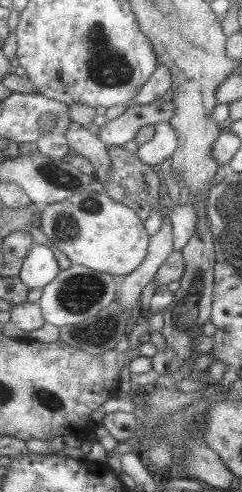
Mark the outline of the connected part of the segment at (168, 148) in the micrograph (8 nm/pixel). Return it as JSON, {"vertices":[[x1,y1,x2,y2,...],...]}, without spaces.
{"vertices":[[159,122,155,124,155,135,149,141,139,145,136,157,143,163,154,166,172,158,178,143,177,131,173,129,171,122]]}

